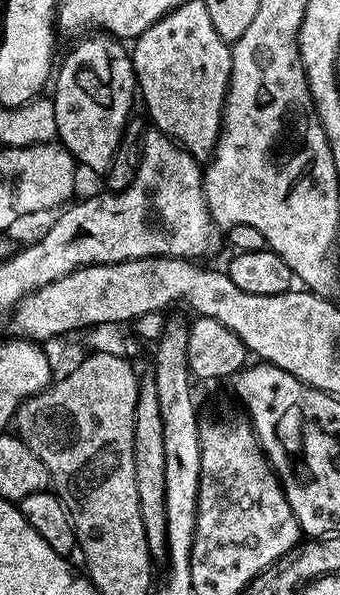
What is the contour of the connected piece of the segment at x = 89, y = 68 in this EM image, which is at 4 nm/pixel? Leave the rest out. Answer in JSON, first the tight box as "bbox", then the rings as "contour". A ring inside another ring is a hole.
{"bbox":[52,31,136,175],"contour":[[[101,31],[87,35],[77,42],[78,45],[66,58],[61,58],[52,81],[52,100],[56,107],[57,140],[63,149],[74,156],[75,162],[98,175],[105,174],[114,162],[122,134],[126,131],[126,122],[131,120],[130,108],[136,105],[136,78],[134,76],[134,58],[131,50],[126,49],[121,40]]]}

